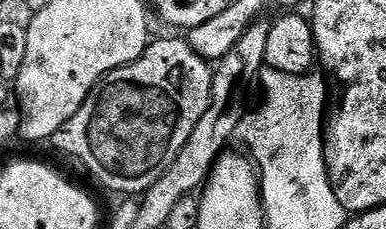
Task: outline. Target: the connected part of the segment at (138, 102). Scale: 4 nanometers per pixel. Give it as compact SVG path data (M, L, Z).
M182 37L180 38L159 38L148 41L145 52L137 60L133 60L129 64L125 64L121 68L117 68L113 72L109 72L103 77L98 84L89 92L89 96L85 100L85 104L81 104L81 108L77 108L77 112L70 118L60 130L55 133L53 145L63 154L68 154L71 158L76 158L79 162L87 165L87 170L104 186L107 190L116 190L119 194L127 194L123 196L142 196L146 194L148 188L153 184L157 184L157 180L161 180L161 176L169 168L169 164L173 164L173 160L177 160L177 152L181 152L181 148L185 148L185 140L189 140L189 136L193 136L193 128L197 128L197 120L201 120L201 116L205 116L205 108L209 108L209 96L211 95L211 76L213 73L212 63L207 62L201 56L197 56L197 52L193 52L193 48Z

